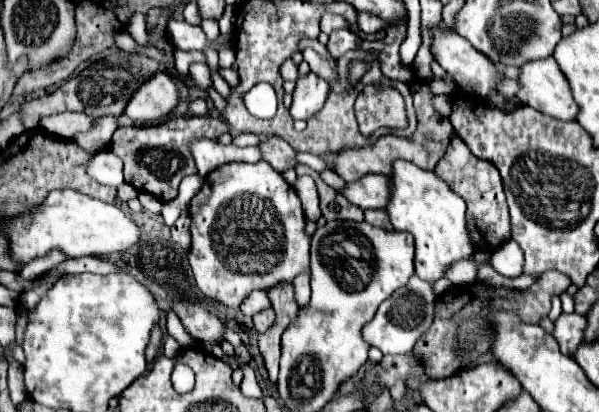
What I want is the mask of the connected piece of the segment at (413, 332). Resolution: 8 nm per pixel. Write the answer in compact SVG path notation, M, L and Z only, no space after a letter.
M412 275L408 285L398 289L398 293L394 293L380 305L374 319L364 327L362 335L372 347L378 347L384 355L408 353L414 349L416 341L430 329L434 319L434 305L436 293L432 289L432 283L426 283L418 275Z

